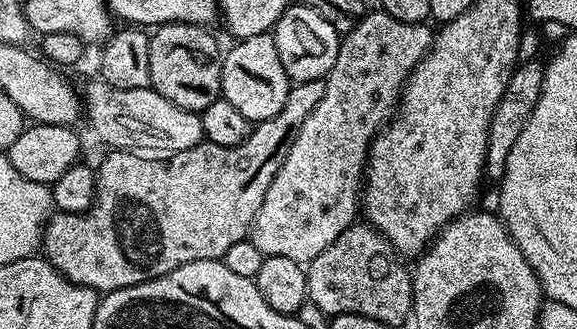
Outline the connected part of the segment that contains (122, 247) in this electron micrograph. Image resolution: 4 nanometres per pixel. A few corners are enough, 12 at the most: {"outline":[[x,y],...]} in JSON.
{"outline":[[324,97],[235,147],[111,150],[41,254],[99,293],[221,260]]}

